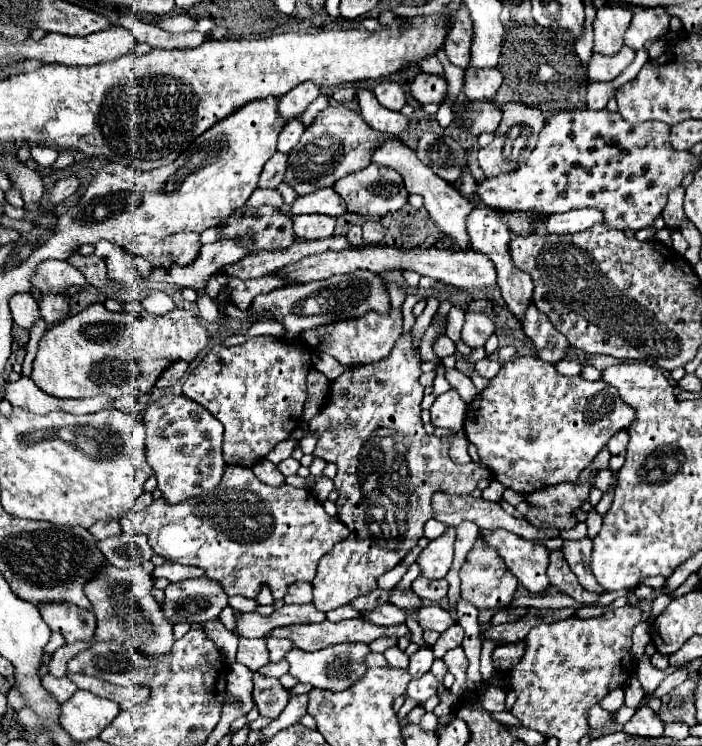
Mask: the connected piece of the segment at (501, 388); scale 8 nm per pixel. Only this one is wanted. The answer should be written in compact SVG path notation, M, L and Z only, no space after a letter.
M522 356L506 362L502 372L490 380L490 386L472 400L468 412L470 418L464 422L464 430L468 440L478 448L480 462L492 470L494 480L520 494L530 494L560 482L574 482L580 470L592 462L608 440L634 422L634 408L618 396L614 386L602 380L588 382L580 376L562 376L552 364L536 356Z

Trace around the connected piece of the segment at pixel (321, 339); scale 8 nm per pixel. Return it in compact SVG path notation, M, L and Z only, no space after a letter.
M384 280L384 284L388 286L390 298L392 298L392 312L390 314L376 314L376 312L368 312L362 318L354 318L354 320L344 320L344 322L336 322L330 326L320 326L314 330L306 330L302 334L302 340L310 346L316 348L320 352L326 352L330 356L334 356L342 366L354 366L354 364L372 364L376 360L382 360L390 354L390 350L394 348L396 340L402 336L402 302L406 298L406 292L394 284Z

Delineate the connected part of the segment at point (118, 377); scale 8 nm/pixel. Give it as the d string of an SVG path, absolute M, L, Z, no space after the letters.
M90 304L76 316L70 316L52 328L48 328L38 344L38 354L34 358L32 380L40 390L56 398L86 398L106 394L112 398L120 396L138 396L148 392L158 376L176 360L192 362L208 344L208 332L200 324L196 312L176 308L170 314L128 314L128 312L110 312L102 304Z

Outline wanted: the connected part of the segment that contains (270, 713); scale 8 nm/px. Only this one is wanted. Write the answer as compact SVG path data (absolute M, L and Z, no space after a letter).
M254 672L252 678L254 678L254 702L260 710L260 716L278 718L290 700L290 692L276 678L266 678L260 672Z

